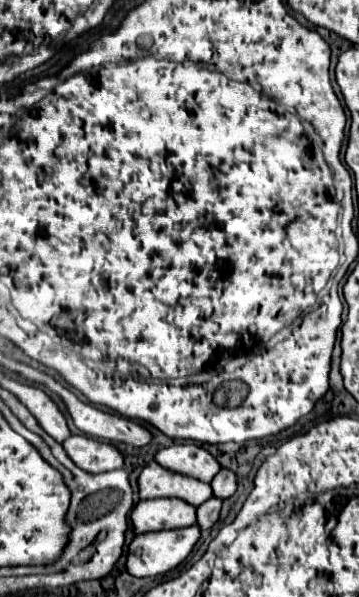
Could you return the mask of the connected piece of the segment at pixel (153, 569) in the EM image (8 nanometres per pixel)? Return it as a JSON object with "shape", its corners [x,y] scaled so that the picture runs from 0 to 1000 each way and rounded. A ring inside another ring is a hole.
{"shape":[[[549,879],[504,883],[504,886],[471,886],[471,889],[426,889],[426,893],[393,893],[370,903],[359,913],[359,933],[354,933],[354,956],[370,966],[426,966],[448,963],[482,950],[493,950],[504,940],[526,933],[543,910],[560,899],[560,886]]]}

